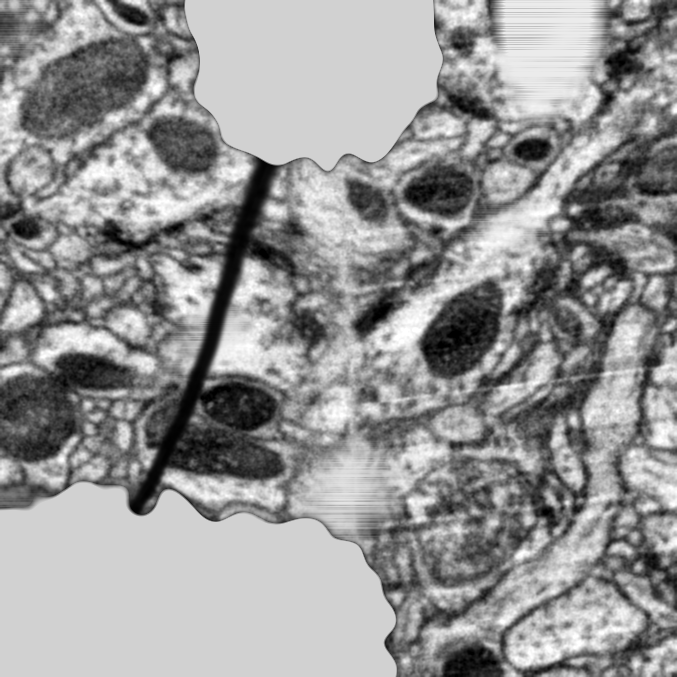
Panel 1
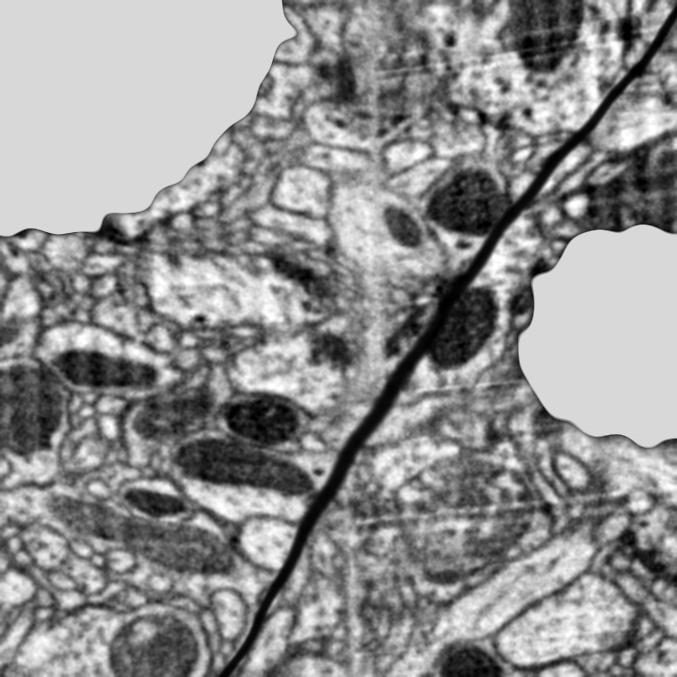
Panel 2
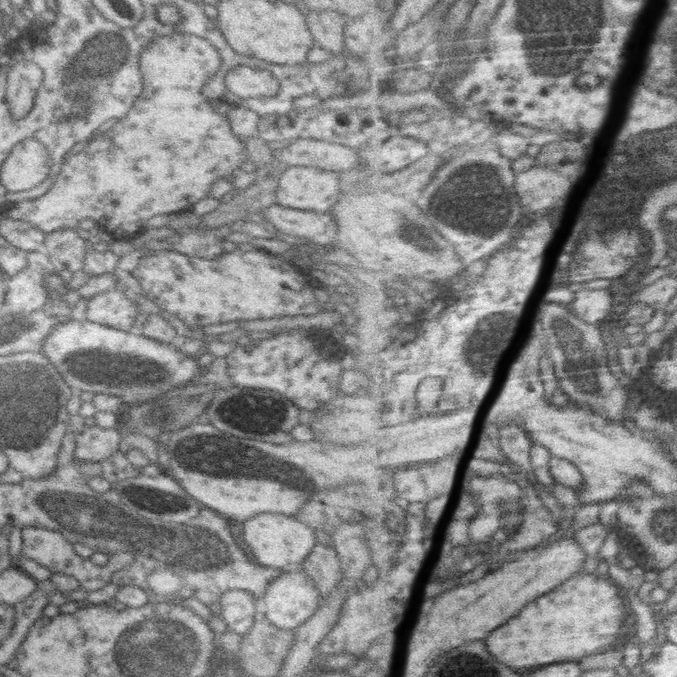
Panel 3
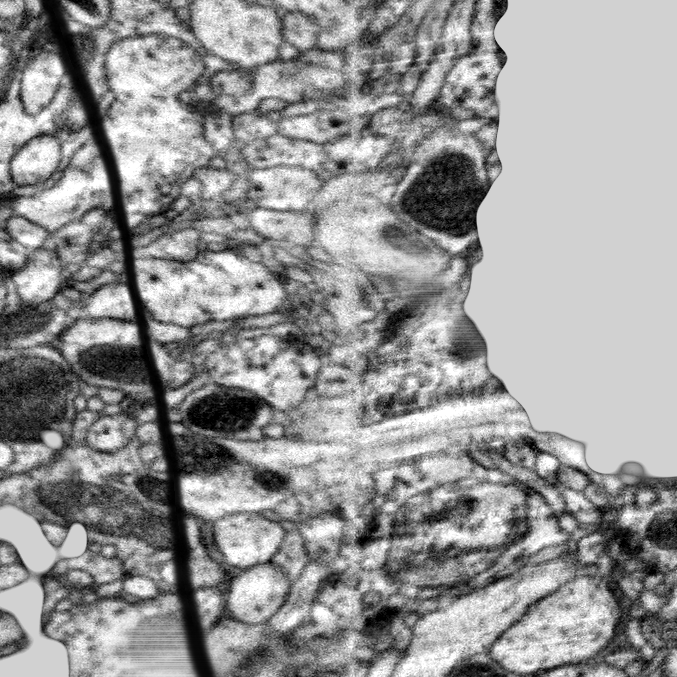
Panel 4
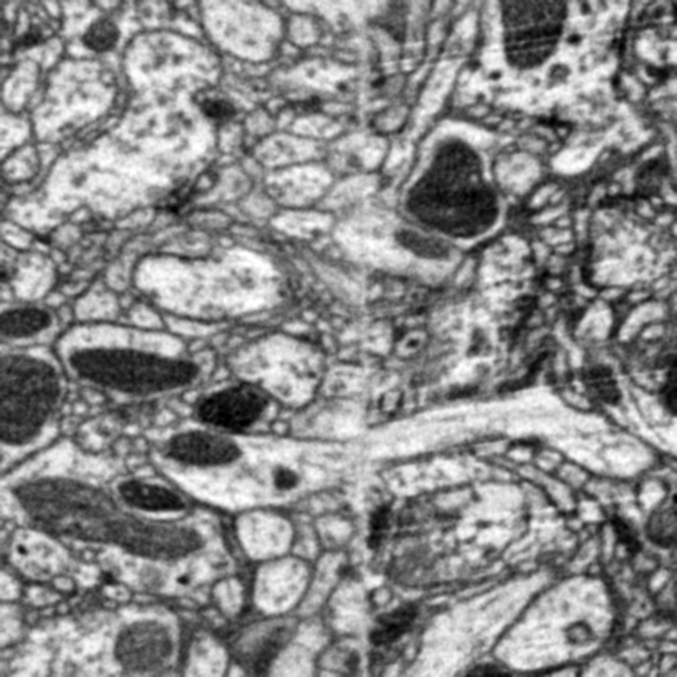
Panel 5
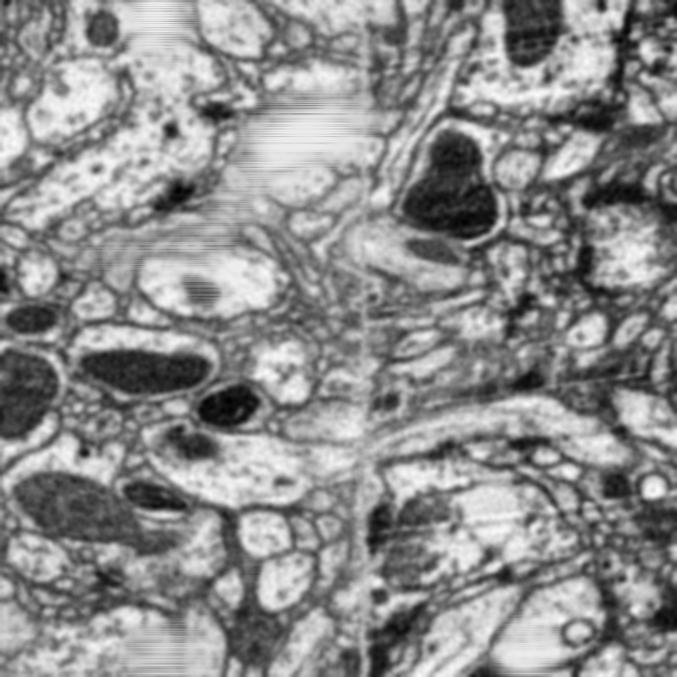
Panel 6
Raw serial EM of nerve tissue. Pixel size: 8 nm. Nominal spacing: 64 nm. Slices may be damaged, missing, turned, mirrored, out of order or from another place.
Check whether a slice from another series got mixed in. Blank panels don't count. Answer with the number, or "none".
none

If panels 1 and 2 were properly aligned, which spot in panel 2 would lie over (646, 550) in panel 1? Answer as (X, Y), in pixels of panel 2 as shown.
(645, 548)

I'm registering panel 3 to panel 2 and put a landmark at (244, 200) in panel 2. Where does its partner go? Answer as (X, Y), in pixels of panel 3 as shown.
(245, 197)

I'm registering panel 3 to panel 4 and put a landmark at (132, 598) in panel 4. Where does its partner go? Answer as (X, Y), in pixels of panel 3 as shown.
(120, 606)

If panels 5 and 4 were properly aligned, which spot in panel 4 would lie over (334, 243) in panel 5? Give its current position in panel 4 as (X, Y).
(323, 246)

